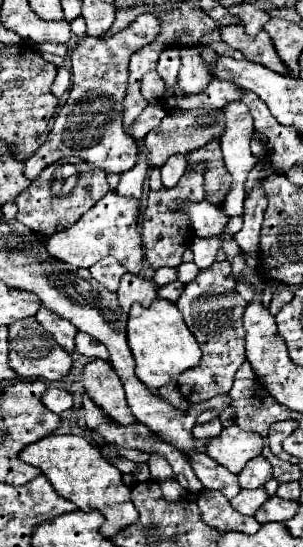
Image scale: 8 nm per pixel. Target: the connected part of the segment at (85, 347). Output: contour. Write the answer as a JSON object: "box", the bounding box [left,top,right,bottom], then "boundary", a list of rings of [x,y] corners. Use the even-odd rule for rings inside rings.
{"box":[75,332,109,360],"boundary":[[[79,332],[77,338],[75,338],[75,350],[83,356],[89,356],[89,358],[109,360],[109,352],[107,352],[105,344],[97,342],[95,338],[91,338],[89,334],[83,334],[83,332]]]}

